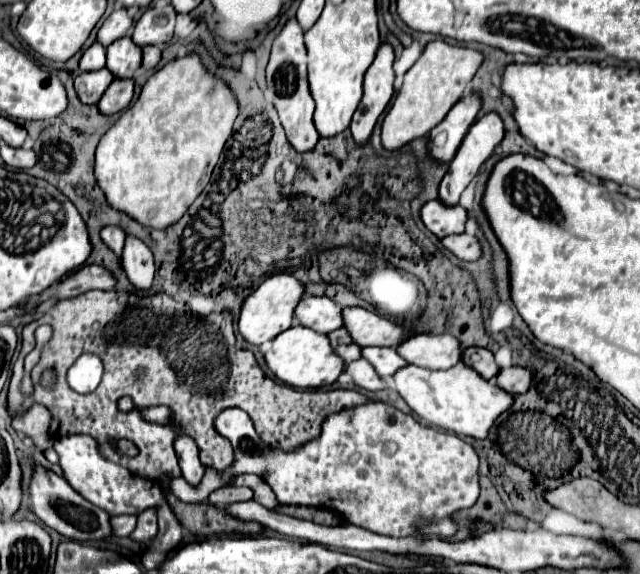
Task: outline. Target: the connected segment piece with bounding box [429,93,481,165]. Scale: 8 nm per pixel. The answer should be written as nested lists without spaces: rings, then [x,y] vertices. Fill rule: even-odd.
[[[469,93],[465,95],[459,103],[453,105],[453,109],[447,113],[447,117],[435,127],[435,131],[445,131],[447,133],[447,143],[445,147],[441,149],[435,149],[431,151],[429,149],[429,157],[435,161],[435,163],[441,163],[441,165],[449,165],[451,159],[455,157],[465,133],[469,131],[469,127],[473,125],[477,113],[481,109],[481,101],[477,95]]]

